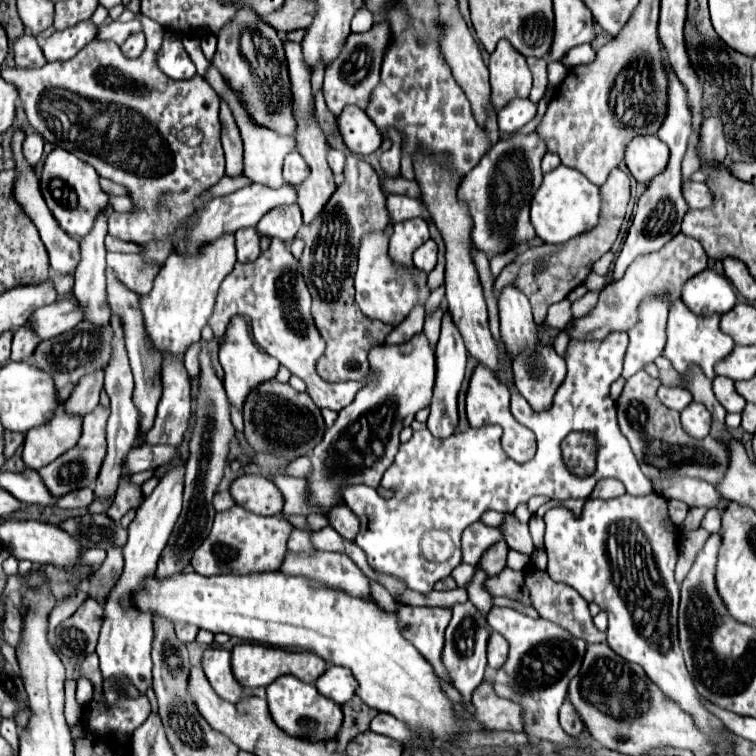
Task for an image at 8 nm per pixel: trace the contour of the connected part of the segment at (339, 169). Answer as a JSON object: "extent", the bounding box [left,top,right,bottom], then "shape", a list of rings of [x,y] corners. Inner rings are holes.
{"extent":[327,150,345,174],"shape":[[[331,150],[327,160],[329,160],[329,168],[333,170],[333,174],[343,174],[343,170],[345,170],[345,154],[343,152]]]}

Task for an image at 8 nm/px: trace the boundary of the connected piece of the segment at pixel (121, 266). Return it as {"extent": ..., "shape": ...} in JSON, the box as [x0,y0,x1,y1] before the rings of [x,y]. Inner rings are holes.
{"extent":[107,252,157,296],"shape":[[[107,252],[107,268],[115,272],[117,280],[123,286],[127,286],[131,292],[135,292],[139,296],[149,292],[149,288],[153,286],[153,278],[157,276],[157,272],[153,272],[153,268],[145,268],[145,264],[141,264],[141,260],[137,260],[137,254]]]}

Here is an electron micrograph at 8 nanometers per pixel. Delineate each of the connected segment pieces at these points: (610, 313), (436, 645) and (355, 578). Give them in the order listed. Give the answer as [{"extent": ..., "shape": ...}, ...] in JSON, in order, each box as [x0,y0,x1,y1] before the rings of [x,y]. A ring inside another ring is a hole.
[{"extent":[569,232,707,340],"shape":[[[679,232],[669,244],[665,244],[665,248],[661,248],[661,252],[641,256],[641,260],[633,264],[633,268],[627,268],[625,276],[619,282],[609,284],[599,294],[599,302],[593,310],[587,316],[571,322],[569,338],[571,340],[603,340],[611,332],[627,332],[629,328],[637,324],[637,318],[639,318],[637,310],[643,298],[659,296],[667,292],[679,296],[683,284],[695,274],[703,272],[705,268],[707,268],[707,254],[703,246],[697,240]]]},{"extent":[401,608,451,684],"shape":[[[401,608],[401,632],[433,664],[437,676],[451,684],[449,670],[443,664],[443,632],[451,620],[451,608]]]},{"extent":[281,552,371,598],"shape":[[[287,552],[281,572],[295,574],[295,576],[309,576],[315,582],[325,582],[329,586],[343,588],[349,594],[371,598],[369,578],[365,574],[361,574],[361,570],[345,554],[333,554],[333,552],[293,554],[293,552]]]}]

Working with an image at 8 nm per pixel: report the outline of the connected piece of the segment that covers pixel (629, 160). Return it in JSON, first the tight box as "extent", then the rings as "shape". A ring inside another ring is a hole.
{"extent":[625,136,669,186],"shape":[[[639,136],[629,142],[625,164],[639,184],[649,186],[655,176],[665,172],[669,164],[669,148],[657,136]]]}

